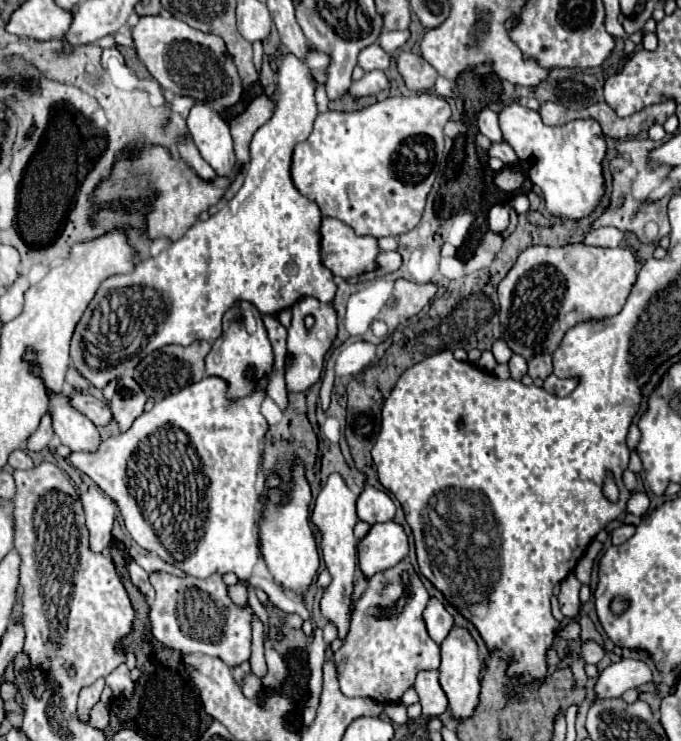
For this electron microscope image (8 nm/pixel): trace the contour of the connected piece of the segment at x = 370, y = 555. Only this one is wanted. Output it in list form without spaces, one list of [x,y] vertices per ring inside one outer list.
[[[395,521],[373,525],[363,541],[359,541],[359,567],[365,577],[385,571],[409,553],[409,541],[403,527]]]

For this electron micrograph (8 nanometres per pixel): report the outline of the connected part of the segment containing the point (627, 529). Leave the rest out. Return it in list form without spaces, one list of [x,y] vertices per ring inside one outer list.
[[[623,524],[621,527],[617,527],[613,533],[611,533],[611,543],[613,545],[621,545],[623,541],[631,539],[636,531],[636,526]]]

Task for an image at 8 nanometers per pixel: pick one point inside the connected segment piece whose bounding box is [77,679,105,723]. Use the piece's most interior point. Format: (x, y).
(90, 696)

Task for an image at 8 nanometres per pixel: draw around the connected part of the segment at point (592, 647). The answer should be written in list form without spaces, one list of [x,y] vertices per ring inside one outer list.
[[[585,641],[583,643],[583,659],[587,661],[587,663],[593,663],[593,665],[597,665],[601,659],[603,659],[603,649],[595,643],[595,641]]]

